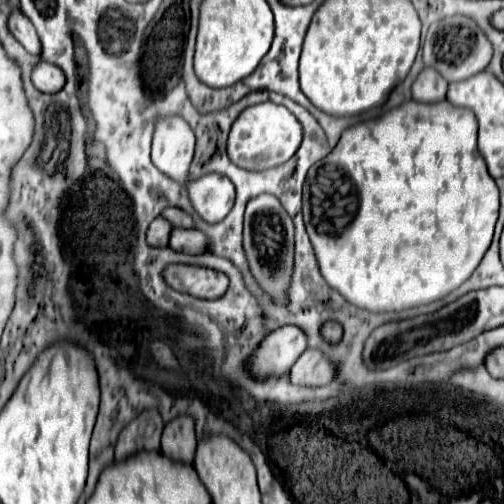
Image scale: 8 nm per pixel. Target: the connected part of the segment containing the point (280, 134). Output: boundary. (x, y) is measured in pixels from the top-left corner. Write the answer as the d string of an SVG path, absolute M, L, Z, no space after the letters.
M261 102L245 108L233 122L227 152L231 162L245 170L267 170L287 162L297 152L301 140L303 140L303 126L285 106L273 102Z

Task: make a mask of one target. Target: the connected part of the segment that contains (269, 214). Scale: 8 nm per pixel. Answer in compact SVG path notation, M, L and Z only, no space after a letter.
M261 194L247 204L243 246L251 272L257 278L259 286L281 302L285 298L285 290L289 288L293 270L293 220L275 196Z

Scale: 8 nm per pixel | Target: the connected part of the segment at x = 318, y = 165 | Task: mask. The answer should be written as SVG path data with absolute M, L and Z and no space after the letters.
M409 100L403 106L397 106L375 120L359 122L347 128L341 134L337 146L323 160L315 162L309 168L303 186L303 220L311 244L315 248L321 274L325 276L327 284L331 288L337 288L337 292L341 292L351 304L357 304L359 308L369 308L371 312L393 312L393 310L405 310L405 308L429 304L441 300L451 290L461 286L473 274L483 254L487 252L493 238L497 214L499 214L499 190L495 186L495 180L487 172L487 164L483 156L477 150L477 118L471 110L453 106L447 100L433 104L421 104Z

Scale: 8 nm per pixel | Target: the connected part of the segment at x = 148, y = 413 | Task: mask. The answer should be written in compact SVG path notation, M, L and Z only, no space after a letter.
M155 408L143 410L121 430L119 440L115 444L115 460L123 460L139 450L159 450L161 432L161 414Z

